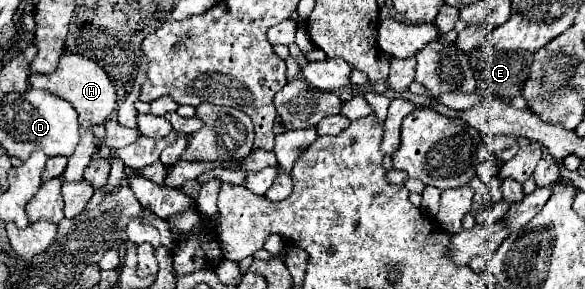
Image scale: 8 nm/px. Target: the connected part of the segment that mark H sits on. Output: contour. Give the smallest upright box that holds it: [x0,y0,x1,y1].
[28,54,117,132]

